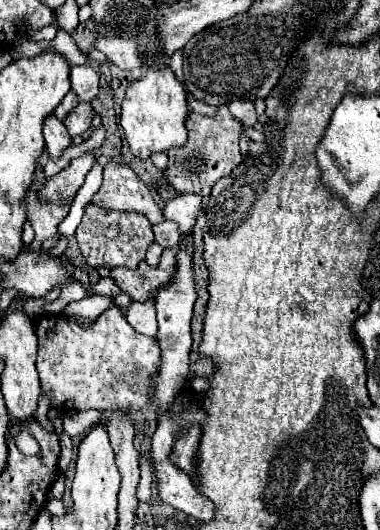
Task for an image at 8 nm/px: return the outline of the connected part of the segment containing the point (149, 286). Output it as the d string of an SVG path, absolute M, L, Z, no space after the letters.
M179 247L165 249L161 255L159 267L149 267L145 261L139 263L135 269L127 267L113 267L111 269L111 279L125 291L133 301L145 301L147 297L155 295L161 285L165 285L171 275L175 273L175 255Z

